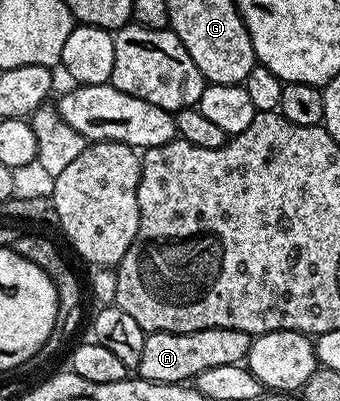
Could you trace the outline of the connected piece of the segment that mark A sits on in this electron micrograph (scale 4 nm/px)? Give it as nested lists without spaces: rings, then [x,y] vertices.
[[[198,330],[186,334],[173,332],[150,332],[144,337],[142,358],[135,371],[139,379],[149,380],[155,384],[183,384],[195,381],[202,370],[210,370],[210,366],[230,366],[244,364],[248,359],[248,351],[253,336],[242,330]]]

